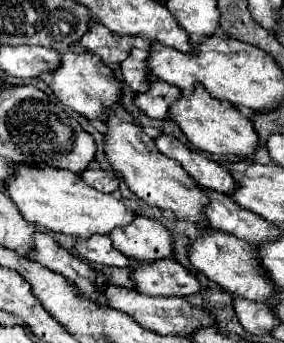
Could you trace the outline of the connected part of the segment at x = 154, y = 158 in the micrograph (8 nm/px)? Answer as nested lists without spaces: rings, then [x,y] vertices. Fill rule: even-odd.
[[[111,115],[107,127],[109,127],[109,137],[105,137],[107,159],[137,197],[141,197],[145,203],[153,207],[171,211],[175,219],[189,221],[195,227],[197,223],[205,223],[205,207],[209,205],[207,193],[197,185],[193,177],[189,177],[189,173],[175,159],[163,155],[155,147],[155,141],[149,135],[145,135],[137,123],[127,123]]]

